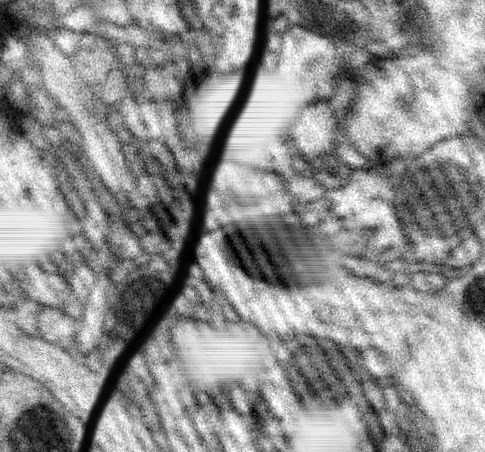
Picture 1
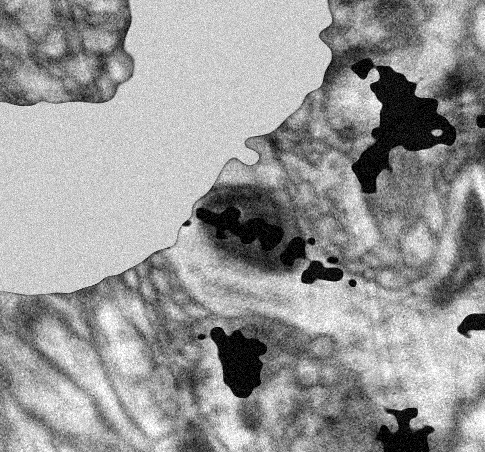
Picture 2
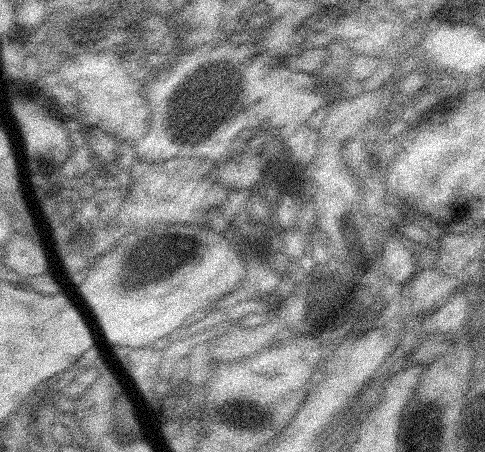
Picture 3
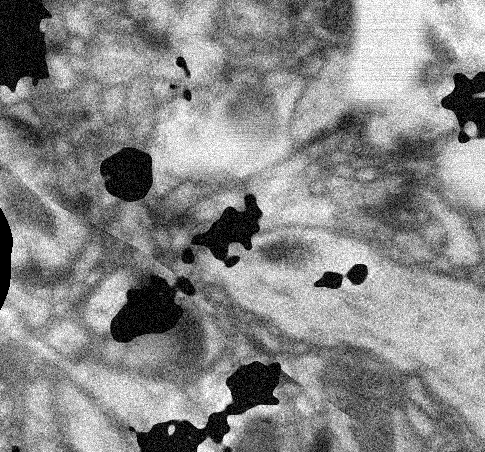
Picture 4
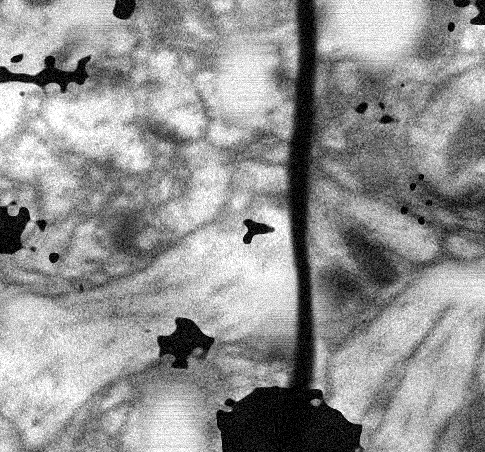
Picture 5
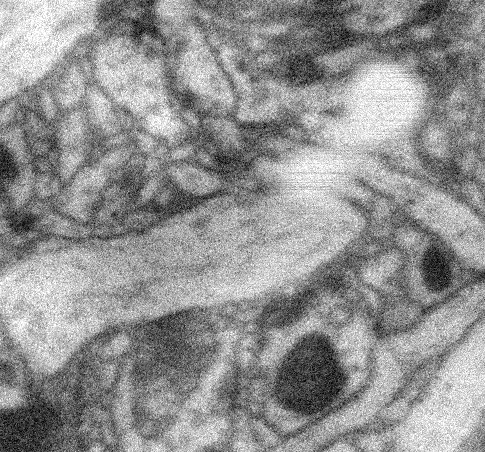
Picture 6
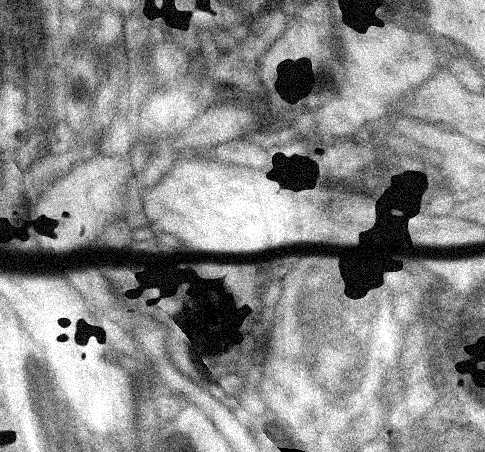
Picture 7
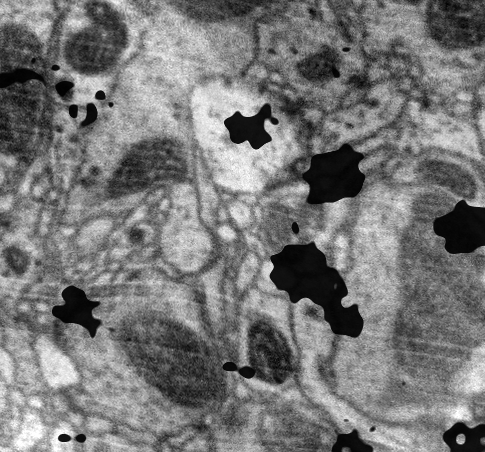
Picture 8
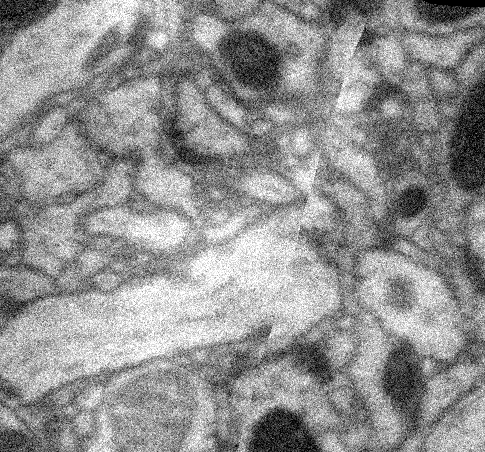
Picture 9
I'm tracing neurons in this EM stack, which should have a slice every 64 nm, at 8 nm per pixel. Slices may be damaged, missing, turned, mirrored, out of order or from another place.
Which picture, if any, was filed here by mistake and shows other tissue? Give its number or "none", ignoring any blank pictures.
8

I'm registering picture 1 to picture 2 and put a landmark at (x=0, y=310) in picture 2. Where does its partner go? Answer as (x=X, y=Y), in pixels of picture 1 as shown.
(x=84, y=358)

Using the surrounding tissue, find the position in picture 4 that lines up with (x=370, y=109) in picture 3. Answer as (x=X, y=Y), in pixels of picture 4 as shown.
(x=97, y=147)

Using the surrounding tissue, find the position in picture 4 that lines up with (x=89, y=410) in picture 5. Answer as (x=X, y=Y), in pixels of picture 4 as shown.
(x=446, y=411)

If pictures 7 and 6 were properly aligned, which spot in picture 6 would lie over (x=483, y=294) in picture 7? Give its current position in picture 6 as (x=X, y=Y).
(x=35, y=367)

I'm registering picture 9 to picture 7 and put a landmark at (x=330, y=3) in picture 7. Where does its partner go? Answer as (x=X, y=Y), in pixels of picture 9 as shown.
(x=167, y=75)

